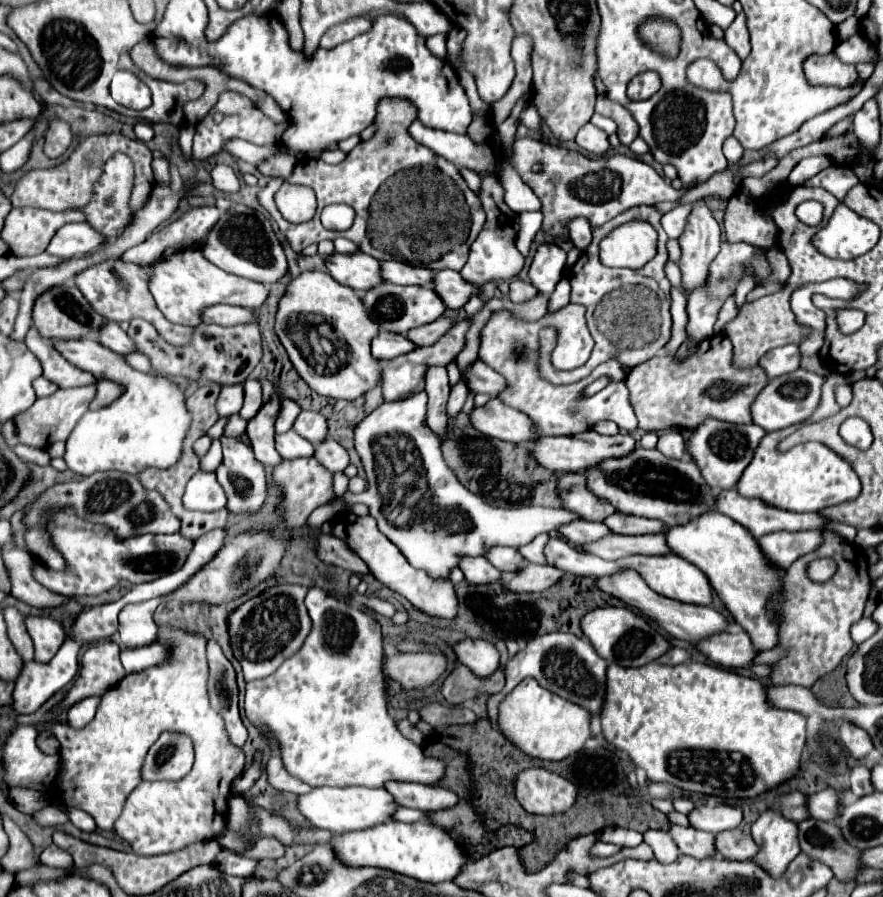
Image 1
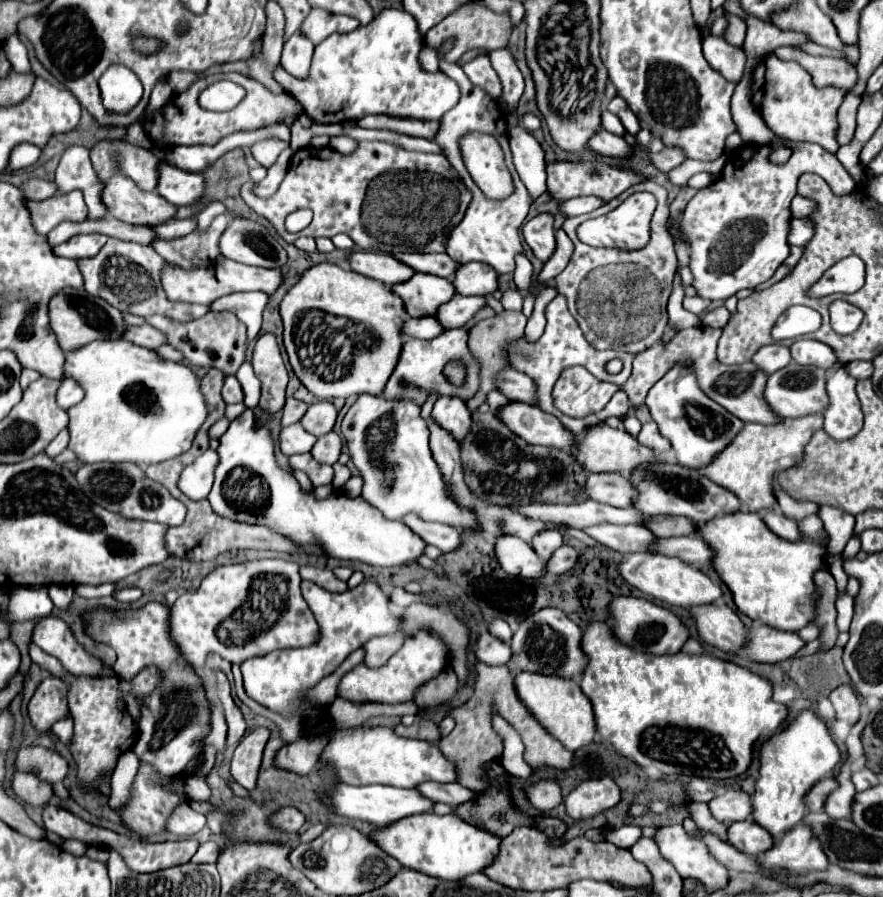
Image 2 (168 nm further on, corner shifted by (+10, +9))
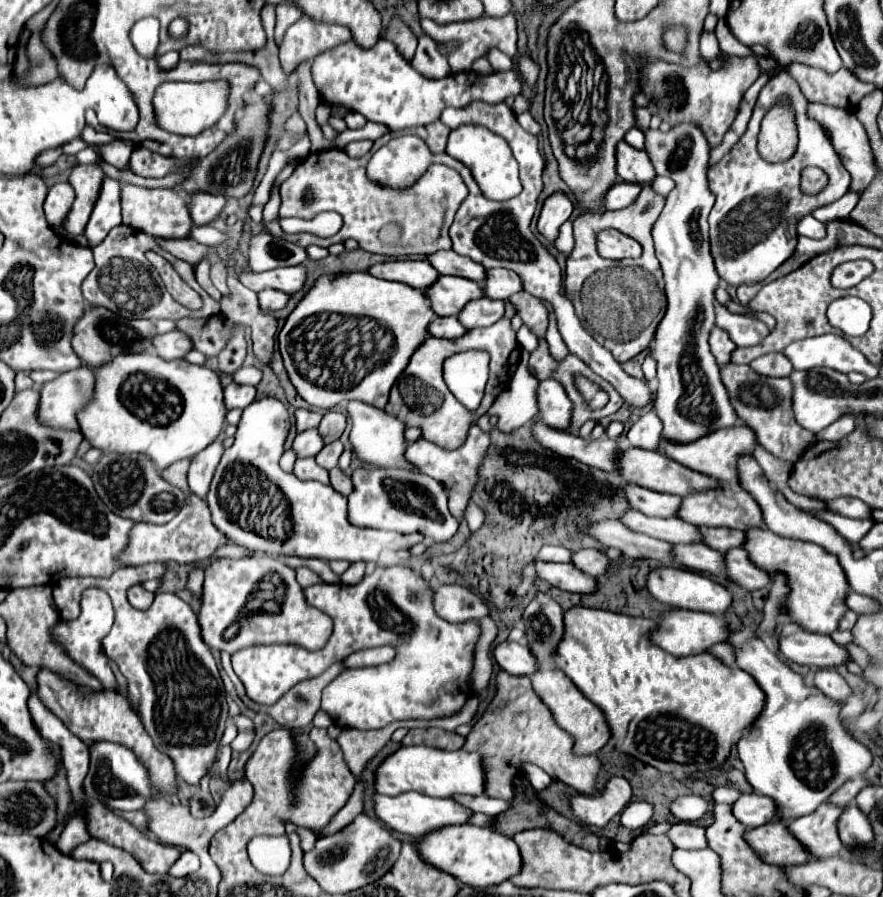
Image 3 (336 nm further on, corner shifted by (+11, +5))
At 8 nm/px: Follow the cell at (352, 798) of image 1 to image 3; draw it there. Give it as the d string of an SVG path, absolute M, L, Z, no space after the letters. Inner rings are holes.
M403 793L397 797L383 797L383 795L375 795L375 813L377 817L393 831L403 833L403 835L413 835L415 839L425 837L427 833L433 833L437 829L449 827L449 825L465 825L469 823L473 811L459 805L453 799L433 799L421 793Z

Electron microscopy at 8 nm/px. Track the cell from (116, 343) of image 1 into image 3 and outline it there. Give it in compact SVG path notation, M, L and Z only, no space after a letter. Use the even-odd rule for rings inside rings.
M179 331L157 335L153 339L153 345L155 345L157 355L163 359L183 359L193 349L191 337L187 337L185 333L179 333Z

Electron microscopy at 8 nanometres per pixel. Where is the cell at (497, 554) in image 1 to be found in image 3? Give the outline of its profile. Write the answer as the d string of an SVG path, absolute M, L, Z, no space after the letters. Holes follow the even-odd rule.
M535 561L533 563L537 575L551 585L563 589L563 591L573 591L573 593L595 593L599 589L599 583L595 577L583 573L577 569L573 563L543 563Z

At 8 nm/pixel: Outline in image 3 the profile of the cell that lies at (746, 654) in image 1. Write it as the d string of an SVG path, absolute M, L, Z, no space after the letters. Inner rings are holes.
M805 629L783 635L779 647L787 659L809 667L837 667L851 659L845 645L835 643L829 635L811 633Z

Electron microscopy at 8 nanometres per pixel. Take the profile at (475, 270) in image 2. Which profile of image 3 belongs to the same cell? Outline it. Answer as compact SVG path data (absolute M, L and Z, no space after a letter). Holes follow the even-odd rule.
M489 269L483 289L487 297L505 301L511 295L523 291L523 283L521 283L521 277L511 269Z

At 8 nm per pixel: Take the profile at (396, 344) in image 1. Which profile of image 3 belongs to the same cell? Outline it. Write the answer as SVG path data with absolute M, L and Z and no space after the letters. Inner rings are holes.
M435 317L435 321L429 325L429 331L433 337L445 337L445 339L457 339L467 333L457 317Z

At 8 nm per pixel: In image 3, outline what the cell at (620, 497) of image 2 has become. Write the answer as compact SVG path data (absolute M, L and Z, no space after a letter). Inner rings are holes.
M627 485L627 501L631 503L633 509L639 509L645 515L653 517L675 517L681 507L679 497L643 489L639 485Z

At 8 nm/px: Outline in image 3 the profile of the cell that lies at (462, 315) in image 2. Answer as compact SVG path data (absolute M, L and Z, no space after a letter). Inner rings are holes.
M483 297L483 299L475 299L475 301L467 303L463 307L463 311L459 313L459 321L467 329L489 327L495 321L499 321L503 317L503 313L505 313L505 303L503 301Z

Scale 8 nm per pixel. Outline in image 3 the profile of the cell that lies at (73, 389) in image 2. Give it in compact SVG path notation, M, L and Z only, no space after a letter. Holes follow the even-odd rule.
M81 365L77 369L59 373L53 381L43 383L39 389L39 423L51 425L53 429L75 429L75 431L79 431L77 413L91 399L91 393L95 389L93 385L95 385L95 369L91 365Z

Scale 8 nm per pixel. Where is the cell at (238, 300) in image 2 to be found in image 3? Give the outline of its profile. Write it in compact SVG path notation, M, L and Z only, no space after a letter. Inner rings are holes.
M263 289L263 291L259 291L259 305L267 313L283 309L289 303L289 299L291 299L289 293L285 295L285 293L279 293L277 289Z

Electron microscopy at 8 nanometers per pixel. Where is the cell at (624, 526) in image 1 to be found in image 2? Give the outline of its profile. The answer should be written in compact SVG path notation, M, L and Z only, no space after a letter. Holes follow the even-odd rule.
M648 517L648 525L656 537L678 537L678 535L694 535L696 527L686 517Z

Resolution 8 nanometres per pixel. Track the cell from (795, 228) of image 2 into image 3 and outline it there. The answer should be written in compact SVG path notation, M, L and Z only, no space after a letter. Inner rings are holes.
M813 215L803 217L803 221L799 221L799 225L797 225L797 231L799 231L799 235L811 237L811 239L823 239L827 235L825 223L817 221Z

